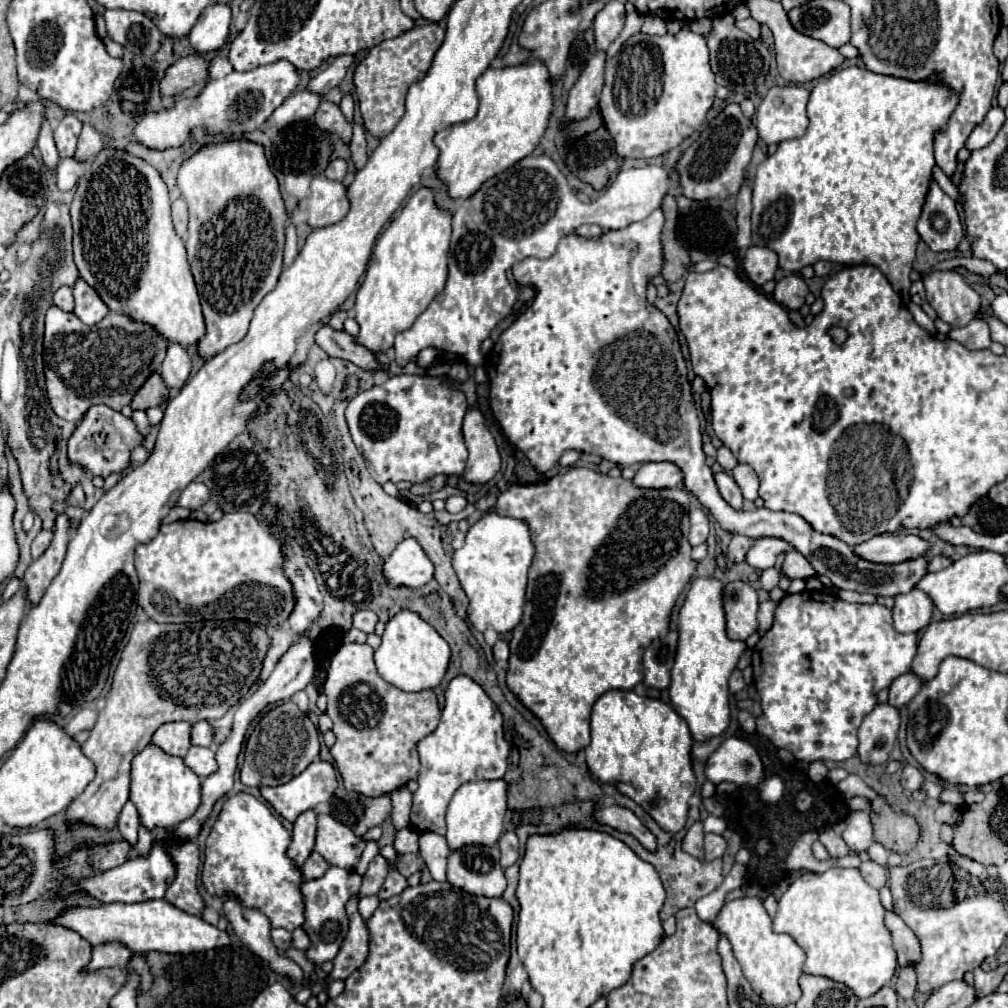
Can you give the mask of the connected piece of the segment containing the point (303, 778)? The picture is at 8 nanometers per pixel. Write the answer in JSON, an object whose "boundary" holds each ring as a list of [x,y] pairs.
{"boundary":[[[314,761],[292,781],[276,787],[262,787],[262,797],[290,823],[304,811],[330,801],[338,787],[336,769],[328,761]]]}

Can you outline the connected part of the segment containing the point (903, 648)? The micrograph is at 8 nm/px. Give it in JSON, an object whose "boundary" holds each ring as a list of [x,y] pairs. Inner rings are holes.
{"boundary":[[[918,587],[896,595],[894,599],[896,603],[890,611],[878,603],[848,603],[826,591],[802,591],[796,595],[788,593],[778,603],[774,625],[764,637],[760,637],[752,655],[754,683],[764,709],[762,717],[756,719],[758,733],[806,763],[844,761],[856,755],[858,727],[862,719],[874,709],[878,691],[890,687],[896,677],[910,669],[918,647],[915,633],[926,627],[932,617],[932,599]]]}

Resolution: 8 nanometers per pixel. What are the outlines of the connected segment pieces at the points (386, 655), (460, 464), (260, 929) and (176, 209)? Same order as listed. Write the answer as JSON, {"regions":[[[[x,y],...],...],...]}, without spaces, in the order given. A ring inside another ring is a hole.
{"regions":[[[[400,611],[386,623],[386,631],[382,635],[382,645],[374,651],[374,661],[382,679],[392,683],[402,691],[424,691],[434,689],[448,667],[450,647],[448,643],[416,613]]],[[[396,375],[396,377],[388,377],[382,385],[374,385],[372,389],[362,391],[354,399],[350,399],[346,407],[346,421],[354,443],[362,447],[362,455],[370,475],[380,485],[384,485],[386,481],[424,483],[440,473],[462,475],[468,457],[462,437],[462,417],[466,409],[468,403],[464,391],[454,387],[452,379],[448,379],[446,375],[440,377]]],[[[226,893],[222,903],[224,903],[224,915],[230,921],[234,935],[258,957],[268,961],[274,971],[284,973],[298,983],[302,979],[302,969],[294,961],[278,955],[270,939],[270,931],[272,931],[270,919],[260,909],[244,907],[232,893]]],[[[176,199],[172,203],[172,221],[174,221],[174,229],[180,237],[186,235],[188,231],[188,207],[182,199]]]]}

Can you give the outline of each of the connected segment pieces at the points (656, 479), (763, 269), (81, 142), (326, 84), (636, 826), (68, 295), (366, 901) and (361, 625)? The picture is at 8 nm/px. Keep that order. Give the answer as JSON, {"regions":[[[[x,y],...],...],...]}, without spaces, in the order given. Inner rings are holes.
{"regions":[[[[660,461],[660,463],[642,463],[636,471],[636,477],[632,479],[634,485],[640,487],[652,487],[652,489],[664,489],[664,487],[682,487],[684,485],[684,473],[682,469],[672,461]]],[[[750,247],[744,253],[742,269],[746,271],[748,279],[756,285],[764,285],[766,281],[774,279],[778,271],[778,255],[770,247]]],[[[86,123],[78,137],[78,149],[76,149],[74,157],[78,161],[86,161],[86,159],[98,155],[100,151],[102,151],[102,133],[94,125]]],[[[342,55],[342,57],[336,57],[332,59],[330,67],[326,71],[322,71],[320,75],[312,77],[306,91],[308,93],[316,93],[316,95],[326,95],[330,89],[334,89],[346,75],[346,69],[352,65],[352,57],[348,55]]],[[[600,807],[596,811],[596,817],[598,821],[618,829],[618,831],[624,831],[624,833],[630,833],[634,835],[644,849],[648,851],[656,851],[656,835],[630,811],[630,809],[624,809],[624,807]]],[[[60,287],[54,293],[54,303],[64,309],[64,311],[72,311],[74,309],[74,297],[72,297],[72,287]]],[[[368,895],[368,897],[362,897],[362,899],[358,901],[358,911],[360,911],[360,915],[368,921],[368,919],[372,917],[372,913],[376,911],[378,905],[380,905],[380,897],[378,897],[378,895]]],[[[356,611],[354,613],[354,627],[364,633],[374,633],[376,623],[378,623],[378,615],[372,611]]]]}

